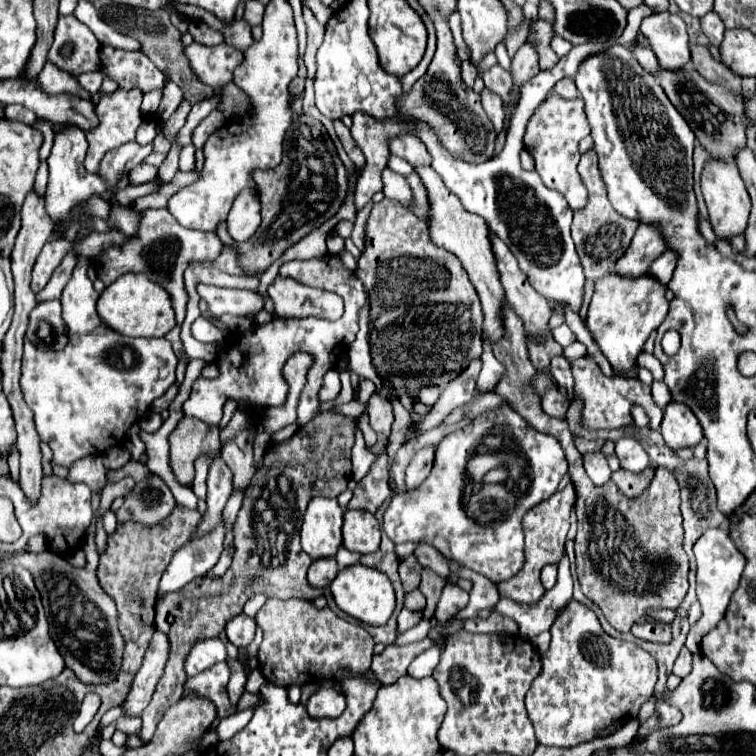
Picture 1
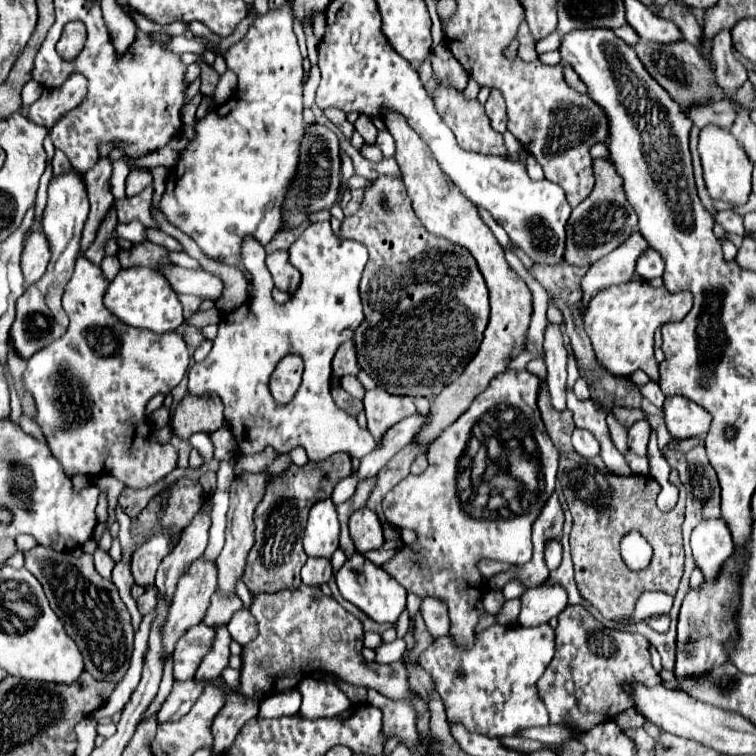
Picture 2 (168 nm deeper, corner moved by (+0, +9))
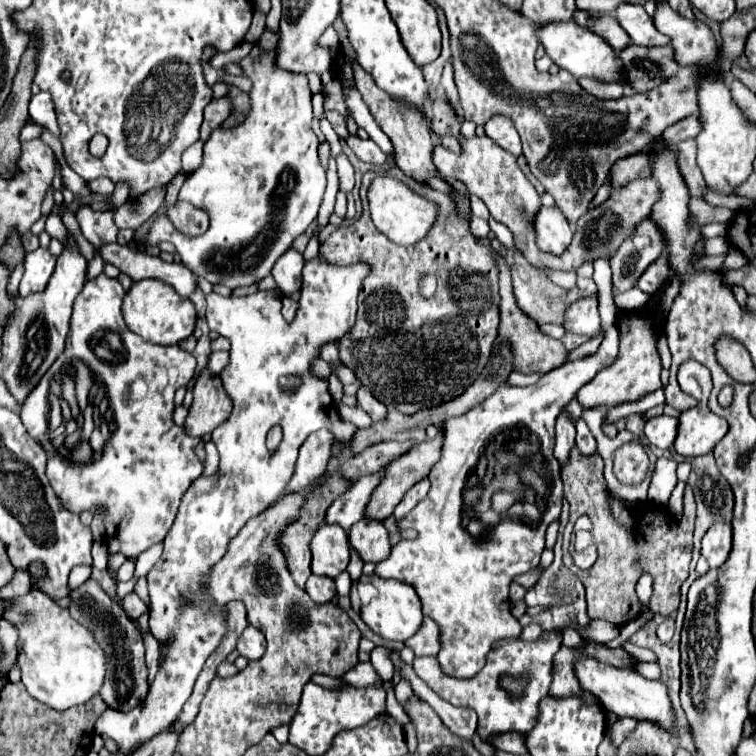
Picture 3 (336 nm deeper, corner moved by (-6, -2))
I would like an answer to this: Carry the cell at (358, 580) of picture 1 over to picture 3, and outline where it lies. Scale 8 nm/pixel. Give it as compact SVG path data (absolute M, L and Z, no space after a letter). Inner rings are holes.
M361 575L361 579L353 583L349 597L353 611L383 639L407 641L421 627L423 621L421 603L419 597L415 595L415 589L407 583L395 579L383 579L379 575Z

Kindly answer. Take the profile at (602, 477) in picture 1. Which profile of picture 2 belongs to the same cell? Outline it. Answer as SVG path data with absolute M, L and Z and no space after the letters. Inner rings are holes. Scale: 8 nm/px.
M575 428L573 430L573 448L583 456L583 458L593 458L597 456L597 448L599 448L599 442L595 440L595 436L589 432L589 430L583 430L583 428Z

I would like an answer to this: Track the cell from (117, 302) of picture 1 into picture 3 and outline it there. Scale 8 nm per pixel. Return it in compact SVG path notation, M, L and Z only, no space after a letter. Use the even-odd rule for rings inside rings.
M145 279L131 285L123 299L123 319L127 327L143 337L145 341L157 343L157 345L177 345L181 339L189 337L195 329L195 307L189 299L183 299L175 293L175 289L167 283Z

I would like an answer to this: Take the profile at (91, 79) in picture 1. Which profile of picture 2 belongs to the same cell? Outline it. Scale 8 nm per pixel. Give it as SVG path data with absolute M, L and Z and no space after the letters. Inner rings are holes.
M69 76L65 86L47 88L39 96L39 100L25 106L21 114L25 114L31 122L51 128L53 120L61 116L61 112L75 108L81 102L81 96L85 96L85 84L87 84L85 76Z

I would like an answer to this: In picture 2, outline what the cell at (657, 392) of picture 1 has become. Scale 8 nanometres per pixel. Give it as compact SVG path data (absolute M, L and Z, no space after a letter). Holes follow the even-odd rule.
M631 280L605 288L601 296L593 298L585 314L585 332L591 338L597 362L605 372L617 378L627 378L635 370L643 370L651 380L659 380L657 362L653 358L653 336L669 320L683 320L693 306L689 292L671 294L665 288L653 288L645 280Z

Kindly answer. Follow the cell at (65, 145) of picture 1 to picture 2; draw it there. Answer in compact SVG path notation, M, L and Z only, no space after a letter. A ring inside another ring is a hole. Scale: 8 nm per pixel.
M71 170L71 174L55 178L49 184L49 202L43 216L43 232L49 240L51 260L41 280L27 286L23 296L17 298L17 306L15 306L17 316L9 332L9 340L17 356L21 356L23 360L29 360L35 352L39 352L53 340L61 338L67 330L69 318L61 306L61 296L63 296L65 284L73 274L75 260L81 254L81 232L87 216L89 216L89 200L85 196L85 184L81 184L81 174L77 170Z

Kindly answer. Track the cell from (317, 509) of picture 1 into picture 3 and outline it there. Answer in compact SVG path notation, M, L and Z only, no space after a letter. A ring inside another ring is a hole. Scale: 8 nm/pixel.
M321 523L311 541L311 553L311 569L315 575L337 577L341 571L345 571L349 563L349 545L345 529L339 525Z

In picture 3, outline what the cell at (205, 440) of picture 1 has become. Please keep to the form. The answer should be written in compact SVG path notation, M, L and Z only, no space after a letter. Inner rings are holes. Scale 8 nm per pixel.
M203 369L197 377L193 395L193 405L183 427L187 435L201 439L203 435L213 433L213 429L219 427L223 421L227 421L233 405L229 395L223 391L221 379L207 369Z

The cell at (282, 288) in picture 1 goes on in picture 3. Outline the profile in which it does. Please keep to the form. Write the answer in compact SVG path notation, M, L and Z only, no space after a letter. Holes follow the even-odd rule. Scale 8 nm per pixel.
M289 249L273 267L273 279L283 295L295 295L301 289L301 269L303 269L303 255L295 249Z

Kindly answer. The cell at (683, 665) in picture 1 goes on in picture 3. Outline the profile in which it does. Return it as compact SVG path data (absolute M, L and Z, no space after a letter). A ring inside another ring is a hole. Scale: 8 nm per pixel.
M639 662L635 664L636 671L651 680L660 680L661 670L657 663Z

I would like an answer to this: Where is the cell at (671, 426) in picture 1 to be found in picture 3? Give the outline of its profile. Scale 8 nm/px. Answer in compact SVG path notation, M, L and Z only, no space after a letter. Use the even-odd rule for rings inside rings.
M697 405L679 415L679 431L675 437L675 451L683 457L697 457L709 453L729 431L723 417L709 411L707 405Z

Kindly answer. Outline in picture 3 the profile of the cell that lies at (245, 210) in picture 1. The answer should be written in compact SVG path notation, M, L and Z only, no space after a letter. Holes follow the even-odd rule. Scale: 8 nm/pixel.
M317 255L315 259L307 261L303 267L303 287L301 287L301 299L299 299L299 309L297 315L291 323L287 323L281 314L282 294L275 289L267 289L267 291L257 291L253 295L245 295L245 297L221 297L217 293L209 293L207 295L207 323L209 329L217 331L219 335L227 337L231 341L231 349L229 349L229 365L219 373L221 381L223 381L223 389L227 391L227 395L233 401L233 413L227 419L227 423L223 423L221 427L217 427L213 431L213 443L217 445L221 463L219 463L219 471L221 475L213 475L213 477L199 477L183 495L181 499L181 507L179 513L175 517L175 523L171 527L171 531L167 533L165 543L165 551L161 555L161 559L153 565L153 569L147 573L147 589L149 589L149 629L157 639L165 639L167 635L173 637L173 643L169 645L167 651L167 661L163 663L163 669L157 673L155 681L149 687L147 699L143 699L143 703L139 703L139 707L133 707L131 711L113 711L107 709L95 723L95 731L99 735L111 737L117 741L119 751L127 753L135 747L139 747L141 743L149 741L153 735L157 735L159 731L163 731L165 727L169 727L177 717L179 711L183 709L183 703L191 697L195 679L199 677L199 671L203 669L203 663L207 661L207 657L215 651L215 647L221 643L223 635L225 635L225 609L217 609L211 611L211 605L205 601L203 591L199 591L203 575L225 555L227 543L231 537L235 537L239 533L239 529L255 515L259 515L259 511L263 511L263 507L267 507L271 501L277 499L277 495L283 491L283 487L287 485L291 473L293 473L293 465L297 459L297 451L303 445L303 441L319 431L319 429L328 429L334 434L334 442L342 442L343 454L332 454L332 457L343 456L345 458L353 457L350 450L350 440L352 439L356 426L352 423L343 422L337 415L337 407L333 403L333 397L329 393L329 383L325 379L319 379L311 373L311 365L315 359L321 357L321 347L327 345L329 341L339 341L343 335L347 335L347 331L351 331L351 327L355 325L355 313L357 313L357 297L363 285L363 279L369 275L369 267L367 263L355 263L355 265L347 265L347 267L333 267L331 263L327 263L321 255ZM281 375L299 375L303 379L299 391L295 391L293 395L287 395L279 389L279 377ZM279 425L283 429L283 441L279 445L279 449L271 455L265 447L265 437L267 431L271 427ZM183 595L187 597L187 607L181 609L179 601L183 599Z

